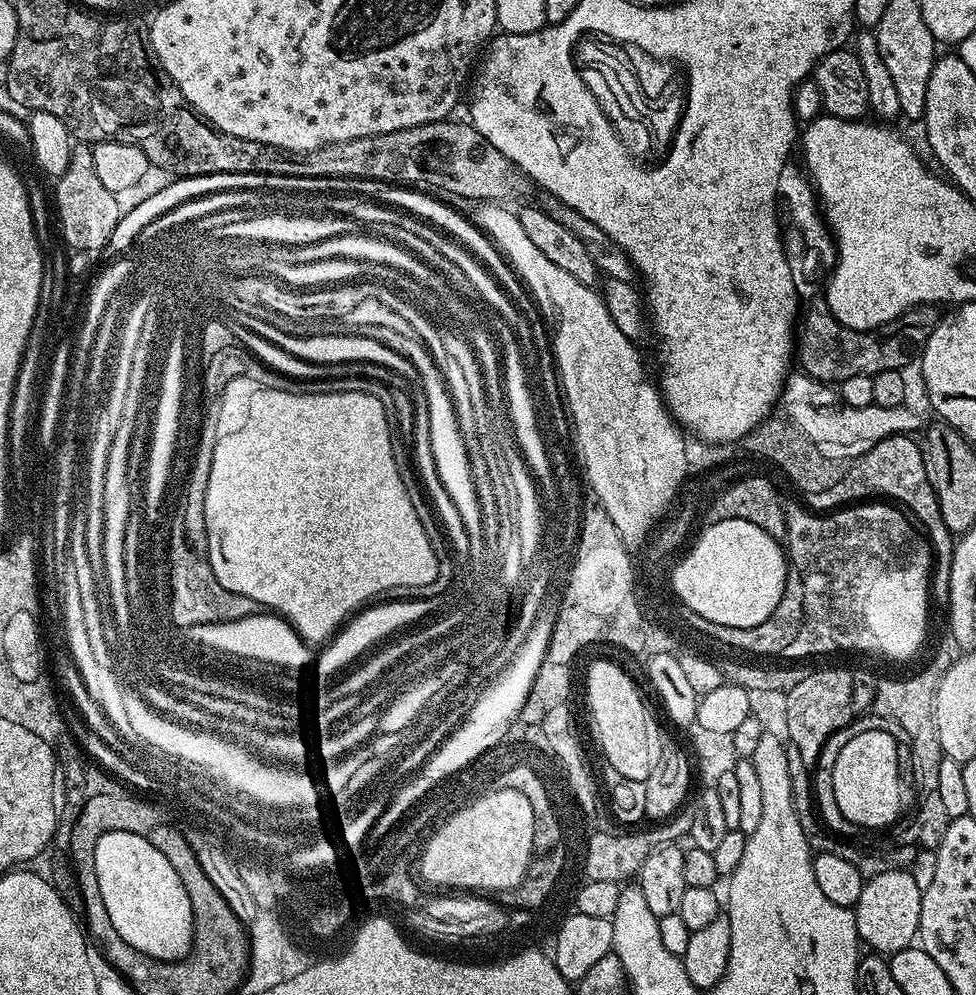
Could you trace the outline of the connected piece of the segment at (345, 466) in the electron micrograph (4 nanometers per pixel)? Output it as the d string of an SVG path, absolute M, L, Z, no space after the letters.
M243 380L236 386L231 387L226 395L224 403L225 411L221 413L221 420L217 424L217 434L213 437L212 461L210 462L210 470L208 474L208 485L205 494L205 526L208 535L208 561L214 570L214 578L218 582L222 582L222 586L226 586L226 590L230 590L234 594L246 594L246 598L254 598L265 609L271 610L273 613L279 614L300 633L300 637L309 645L320 646L325 643L359 609L361 606L367 605L379 592L388 592L399 590L406 587L407 584L425 585L430 582L431 578L439 574L439 563L436 561L436 554L433 548L433 541L430 539L429 529L422 526L422 522L418 522L418 514L414 514L414 506L410 506L410 498L406 494L406 486L402 486L402 478L398 474L398 466L394 462L394 454L390 446L390 430L386 422L386 414L382 410L382 402L376 396L370 395L368 392L359 390L351 390L348 393L328 393L322 394L319 390L303 390L304 392L295 392L295 390L276 390L260 385L257 381Z

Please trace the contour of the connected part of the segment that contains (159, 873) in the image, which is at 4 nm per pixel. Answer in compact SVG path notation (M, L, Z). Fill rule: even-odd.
M107 832L98 838L90 852L90 862L94 867L94 876L102 890L104 909L110 914L110 922L116 924L118 934L134 950L146 954L155 960L183 960L192 951L192 907L186 894L186 886L176 873L176 866L164 857L163 851L154 847L147 835L139 832Z

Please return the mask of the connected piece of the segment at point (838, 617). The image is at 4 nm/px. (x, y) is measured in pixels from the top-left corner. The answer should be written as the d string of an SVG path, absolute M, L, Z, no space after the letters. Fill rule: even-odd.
M856 502L844 506L843 515L835 517L836 528L792 528L786 533L787 559L804 571L804 626L827 628L789 639L783 659L800 662L803 656L820 656L823 652L877 652L892 660L908 660L923 646L930 611L930 548L925 537L912 529L913 521L903 514L888 502Z

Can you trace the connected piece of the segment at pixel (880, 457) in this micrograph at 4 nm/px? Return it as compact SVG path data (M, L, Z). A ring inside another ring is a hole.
M905 434L894 435L878 442L877 446L871 448L872 454L868 453L864 460L856 464L856 468L848 474L848 478L844 478L844 482L840 484L840 492L850 492L854 501L880 497L893 501L898 500L896 502L899 505L905 509L911 509L911 515L921 527L930 518L920 517L924 512L926 514L930 512L930 516L934 514L932 516L934 526L947 528L942 520L937 495L926 472L923 449L917 441L915 443L913 440L915 439L911 435Z

